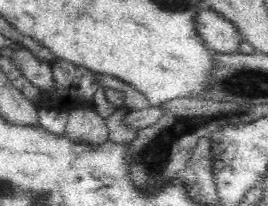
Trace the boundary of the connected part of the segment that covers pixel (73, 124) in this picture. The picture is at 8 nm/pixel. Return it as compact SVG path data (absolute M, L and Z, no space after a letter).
M74 107L68 110L68 122L64 129L66 135L78 143L99 147L109 140L107 121L94 109Z

